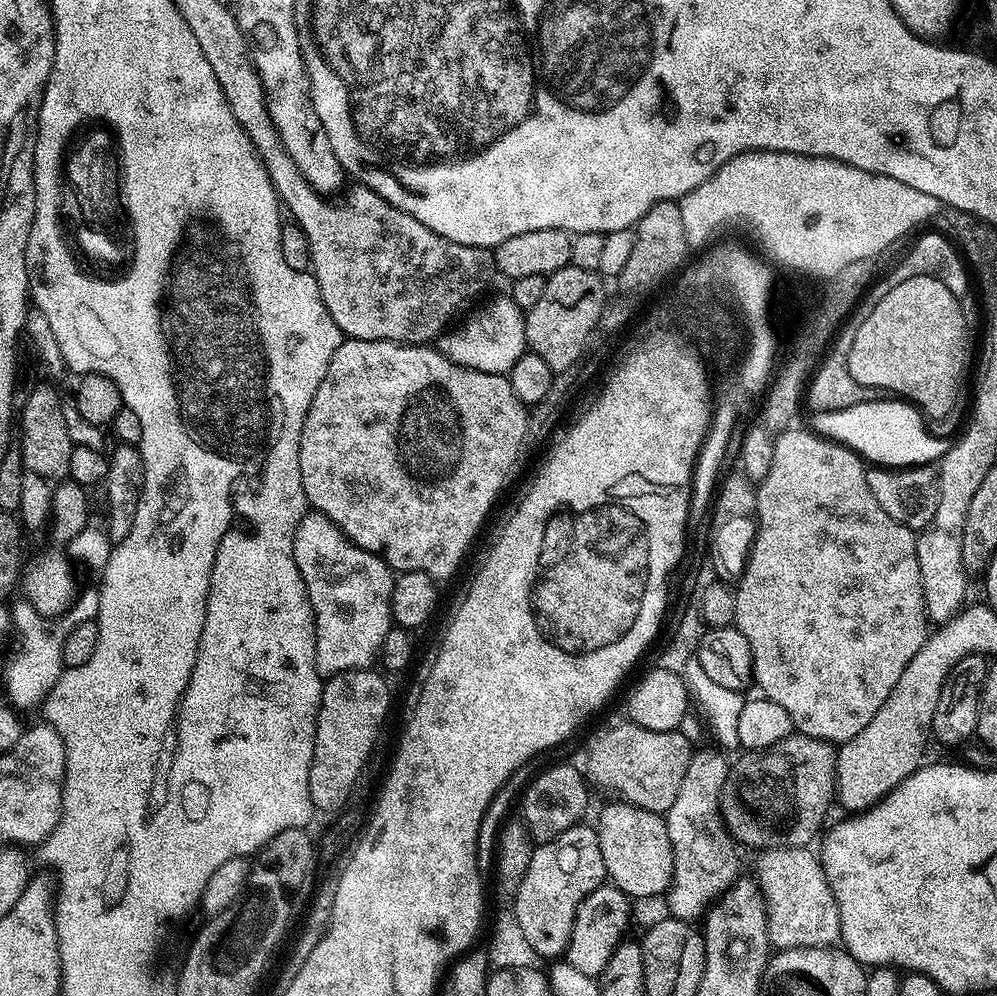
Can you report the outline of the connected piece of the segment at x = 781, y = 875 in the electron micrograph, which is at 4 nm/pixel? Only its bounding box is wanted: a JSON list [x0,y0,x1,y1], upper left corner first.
[754,848,840,949]

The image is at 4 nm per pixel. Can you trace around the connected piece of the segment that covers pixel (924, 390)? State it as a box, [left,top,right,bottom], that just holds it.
[846,276,968,421]

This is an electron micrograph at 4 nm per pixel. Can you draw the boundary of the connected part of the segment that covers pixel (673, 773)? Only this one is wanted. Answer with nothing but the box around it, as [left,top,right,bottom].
[587,722,694,814]

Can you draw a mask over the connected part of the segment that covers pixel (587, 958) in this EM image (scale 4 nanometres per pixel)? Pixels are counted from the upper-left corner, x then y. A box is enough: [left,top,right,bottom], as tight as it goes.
[566,882,632,978]

